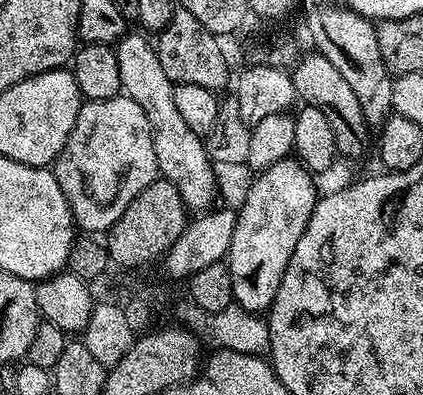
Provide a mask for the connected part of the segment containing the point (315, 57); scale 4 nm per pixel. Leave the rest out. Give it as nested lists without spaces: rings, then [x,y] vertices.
[[[310,54],[296,68],[290,69],[291,81],[295,87],[295,95],[306,107],[321,110],[325,118],[329,118],[329,126],[333,126],[335,151],[340,157],[348,156],[355,160],[367,148],[367,131],[369,125],[363,117],[363,107],[357,102],[357,96],[349,87],[349,82],[333,70],[329,58],[318,54]]]

